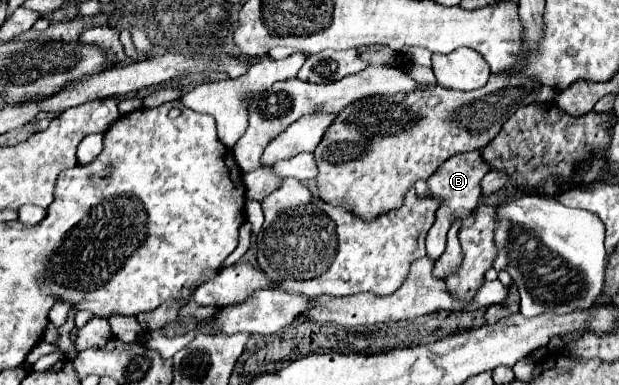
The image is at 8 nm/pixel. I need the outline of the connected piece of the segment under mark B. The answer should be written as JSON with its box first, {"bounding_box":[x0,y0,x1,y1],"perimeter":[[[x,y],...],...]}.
{"bounding_box":[427,151,491,259],"perimeter":[[[469,151],[469,153],[459,153],[459,155],[453,155],[451,159],[447,159],[439,167],[439,171],[427,181],[427,185],[431,187],[433,199],[443,201],[443,205],[437,209],[435,223],[433,223],[433,227],[429,229],[429,235],[427,235],[427,255],[429,257],[439,259],[439,255],[445,251],[445,239],[447,239],[447,229],[449,229],[451,221],[453,219],[465,219],[479,205],[479,199],[481,199],[479,181],[483,179],[483,175],[489,169],[491,167],[487,167],[487,163],[479,155],[479,151]]]}

